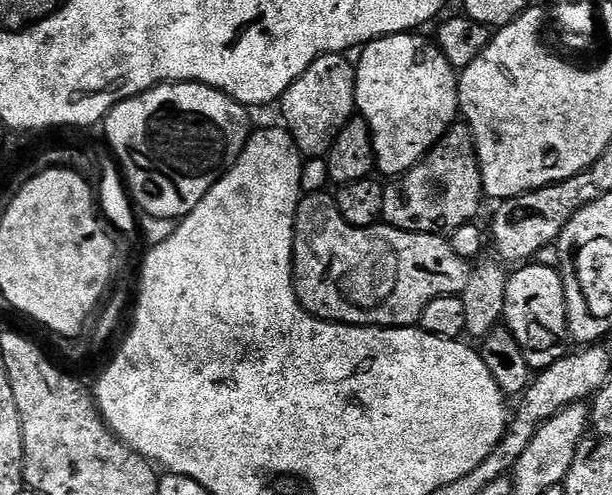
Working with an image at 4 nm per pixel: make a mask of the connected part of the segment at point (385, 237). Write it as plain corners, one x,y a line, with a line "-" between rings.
307,194
294,217
294,291
312,316
345,326
418,326
424,308
433,298
461,295
472,269
467,259
456,256
442,234
398,230
389,224
353,226
340,216
335,195

